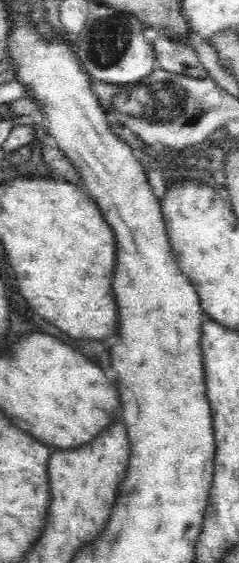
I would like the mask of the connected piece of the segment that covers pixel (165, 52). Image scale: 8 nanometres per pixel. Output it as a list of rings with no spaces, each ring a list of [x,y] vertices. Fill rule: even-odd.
[[[158,35],[149,42],[154,52],[155,68],[194,79],[206,79],[209,76],[198,60],[196,47],[170,40],[164,35]]]

